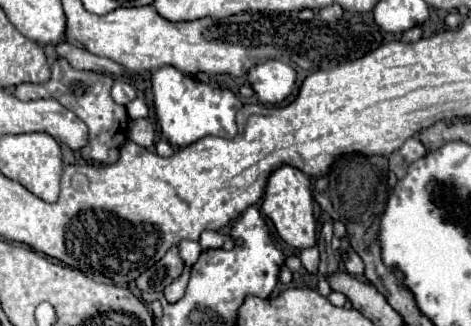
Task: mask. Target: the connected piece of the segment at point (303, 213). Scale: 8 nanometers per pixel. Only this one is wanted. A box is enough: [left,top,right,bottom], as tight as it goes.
[261,165,317,249]

